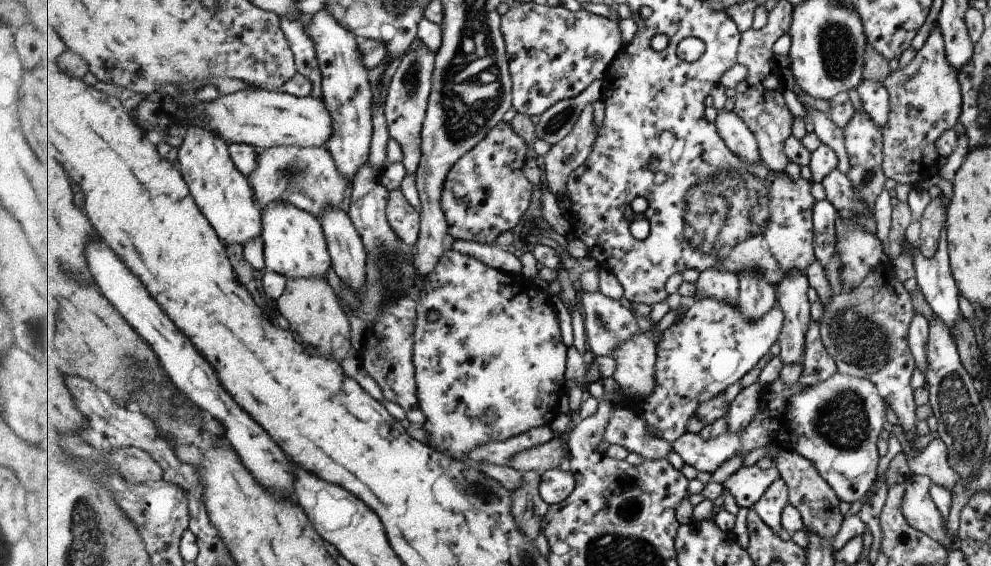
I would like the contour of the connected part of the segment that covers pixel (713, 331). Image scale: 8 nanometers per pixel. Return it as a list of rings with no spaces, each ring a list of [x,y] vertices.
[[[704,298],[693,300],[685,316],[674,323],[663,335],[659,343],[658,364],[656,366],[656,392],[650,396],[640,396],[631,393],[631,400],[623,396],[618,406],[632,409],[644,417],[652,426],[656,436],[675,443],[689,431],[689,422],[697,415],[701,404],[714,400],[716,396],[724,394],[732,384],[740,382],[748,372],[758,369],[760,360],[772,352],[772,346],[781,340],[786,323],[784,310],[777,305],[772,308],[762,320],[748,320],[742,314],[740,304],[732,304],[718,298]]]

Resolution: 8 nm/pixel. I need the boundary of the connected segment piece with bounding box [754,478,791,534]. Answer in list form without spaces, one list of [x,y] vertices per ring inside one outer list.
[[[780,478],[766,494],[755,504],[755,509],[766,521],[766,524],[772,526],[774,531],[779,534],[782,532],[783,516],[786,508],[791,504],[790,488],[784,478]]]

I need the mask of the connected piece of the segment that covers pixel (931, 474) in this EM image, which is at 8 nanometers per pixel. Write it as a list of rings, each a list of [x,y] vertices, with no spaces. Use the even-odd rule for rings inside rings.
[[[886,421],[883,429],[896,436],[902,447],[902,452],[906,454],[906,462],[908,462],[908,468],[913,475],[928,476],[931,482],[938,486],[944,486],[946,490],[952,490],[958,484],[960,476],[950,468],[947,461],[946,444],[940,438],[931,440],[930,444],[918,456],[912,456],[910,441],[904,436],[901,426]]]

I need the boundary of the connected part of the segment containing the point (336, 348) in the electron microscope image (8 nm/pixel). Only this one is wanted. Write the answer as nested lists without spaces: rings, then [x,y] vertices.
[[[290,278],[286,292],[277,300],[277,305],[291,328],[324,356],[341,362],[348,354],[354,352],[350,341],[352,322],[344,306],[340,304],[340,296],[336,296],[336,290],[330,286],[328,278]]]

